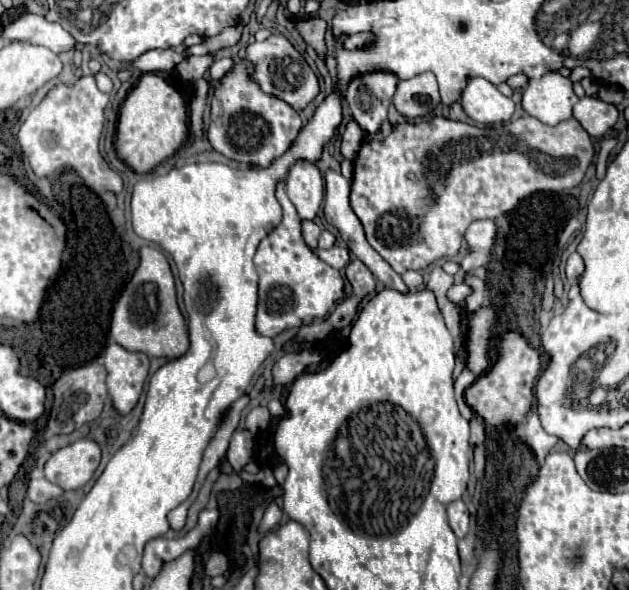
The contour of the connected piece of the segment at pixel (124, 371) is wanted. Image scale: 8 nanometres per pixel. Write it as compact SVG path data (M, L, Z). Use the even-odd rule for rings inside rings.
M108 342L100 354L100 362L108 370L108 392L120 414L134 408L140 398L144 378L148 374L148 356L144 352L132 352L116 342Z

